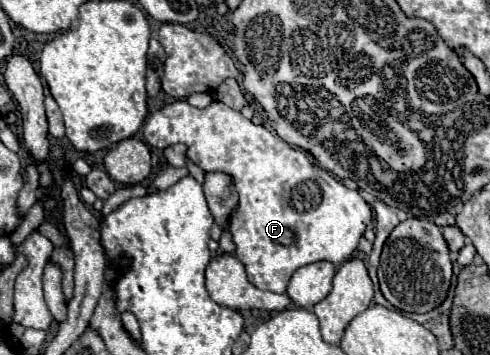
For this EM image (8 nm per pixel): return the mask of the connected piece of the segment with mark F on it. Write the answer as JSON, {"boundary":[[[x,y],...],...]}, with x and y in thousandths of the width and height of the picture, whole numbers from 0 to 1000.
{"boundary":[[[380,279],[355,285],[327,313],[318,313],[294,346],[294,392],[302,408],[335,420],[355,403],[384,408],[384,442],[416,482],[453,482],[473,493],[478,527],[490,549],[490,583],[473,600],[465,651],[482,690],[482,724],[498,741],[506,792],[527,814],[547,814],[555,825],[580,825],[596,769],[608,752],[673,735],[678,746],[702,741],[731,696],[747,634],[759,623],[759,589],[739,561],[735,538],[706,527],[690,499],[661,482],[616,425],[592,414],[555,363],[539,352],[518,352],[498,335],[490,313],[469,307],[453,285],[433,285],[424,301],[392,301]]]}

